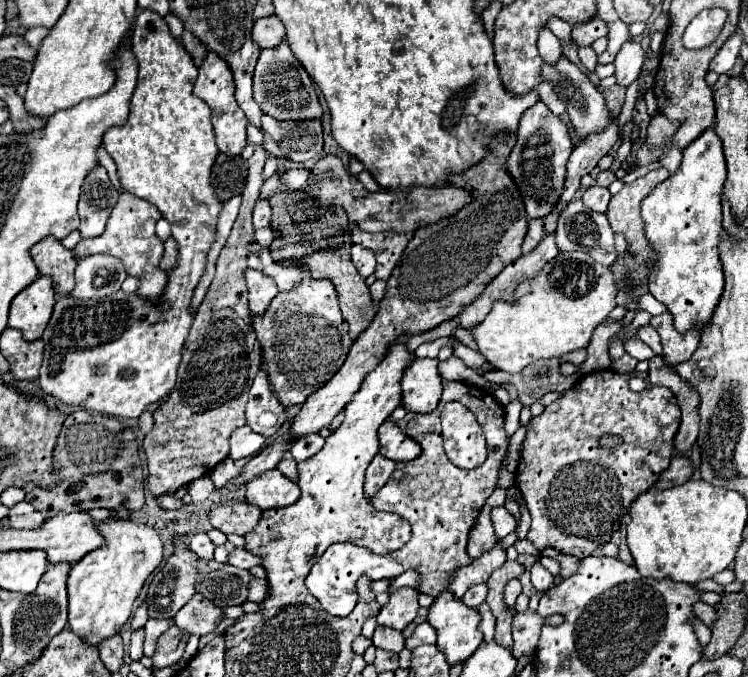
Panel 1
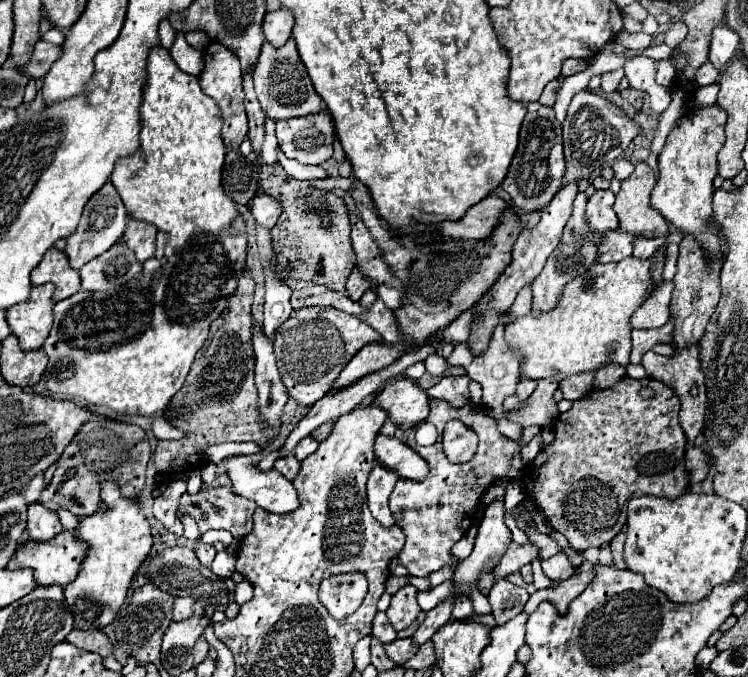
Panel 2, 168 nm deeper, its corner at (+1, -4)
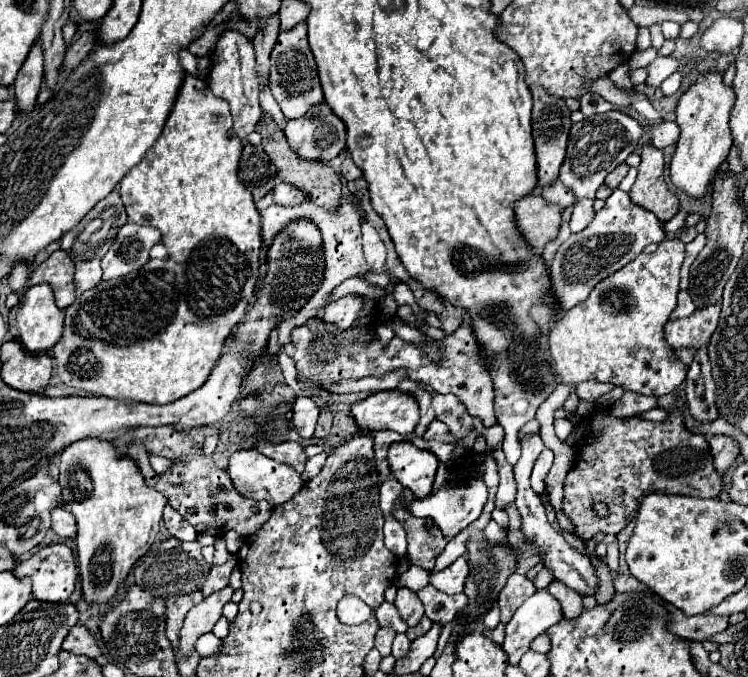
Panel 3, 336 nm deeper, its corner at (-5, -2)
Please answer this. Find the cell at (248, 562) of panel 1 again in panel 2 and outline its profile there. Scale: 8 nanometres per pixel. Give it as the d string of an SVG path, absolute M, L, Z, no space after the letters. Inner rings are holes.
M218 552L210 570L216 574L216 576L222 576L222 578L230 578L232 572L236 570L236 556L228 554L228 552Z

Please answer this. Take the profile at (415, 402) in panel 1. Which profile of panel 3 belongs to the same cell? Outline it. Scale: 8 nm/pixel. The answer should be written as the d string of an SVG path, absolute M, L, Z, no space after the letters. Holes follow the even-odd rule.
M400 390L370 394L368 398L352 404L350 414L362 432L394 430L402 436L412 434L420 420L416 400Z

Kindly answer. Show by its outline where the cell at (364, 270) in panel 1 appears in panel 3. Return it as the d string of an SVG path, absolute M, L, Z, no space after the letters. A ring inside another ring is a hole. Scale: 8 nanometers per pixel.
M350 294L350 296L344 296L336 302L330 302L324 312L322 312L322 320L328 322L328 324L336 324L338 330L346 330L354 320L356 320L356 314L362 306L362 298Z

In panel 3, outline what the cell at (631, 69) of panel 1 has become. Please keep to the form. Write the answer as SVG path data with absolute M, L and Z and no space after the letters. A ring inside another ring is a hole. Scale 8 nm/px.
M658 56L648 66L648 80L646 80L646 84L658 88L670 74L678 72L678 68L680 68L680 64L678 64L676 58L672 58L672 56L666 56L666 58L664 56Z

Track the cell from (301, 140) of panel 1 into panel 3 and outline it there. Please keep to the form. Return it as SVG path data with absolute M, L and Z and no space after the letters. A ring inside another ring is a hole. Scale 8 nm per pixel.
M324 102L302 118L288 120L284 134L302 158L330 162L346 148L346 126Z

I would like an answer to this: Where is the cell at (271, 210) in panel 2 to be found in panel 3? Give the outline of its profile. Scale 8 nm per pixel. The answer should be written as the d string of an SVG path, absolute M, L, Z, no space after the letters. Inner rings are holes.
M276 182L274 186L274 202L282 204L282 206L296 206L300 202L304 202L308 196L304 190L296 190L296 186L286 184L286 182Z

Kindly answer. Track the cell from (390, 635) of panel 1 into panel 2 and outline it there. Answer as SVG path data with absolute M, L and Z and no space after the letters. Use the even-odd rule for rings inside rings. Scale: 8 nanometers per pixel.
M378 612L374 616L374 628L372 628L372 636L378 638L382 644L390 644L392 640L396 640L396 630L392 628L392 624L388 622L384 612Z

